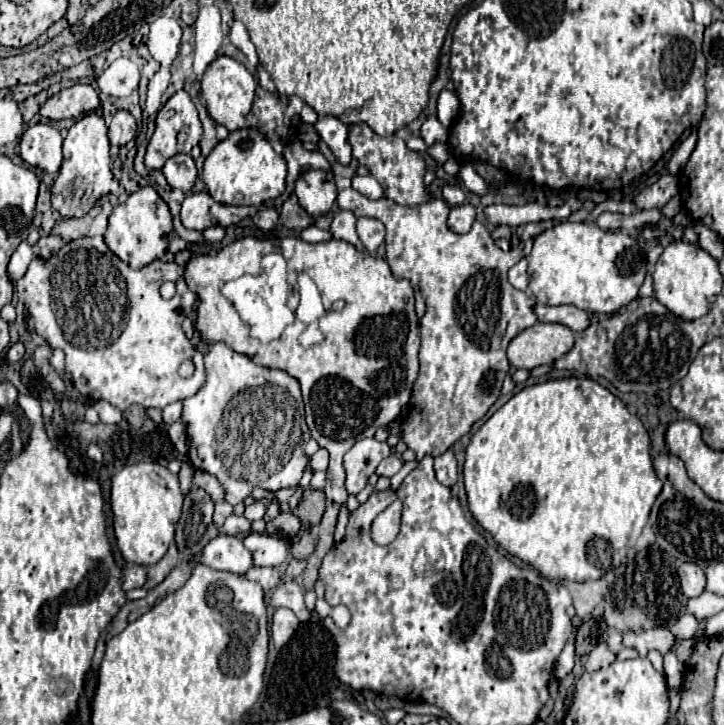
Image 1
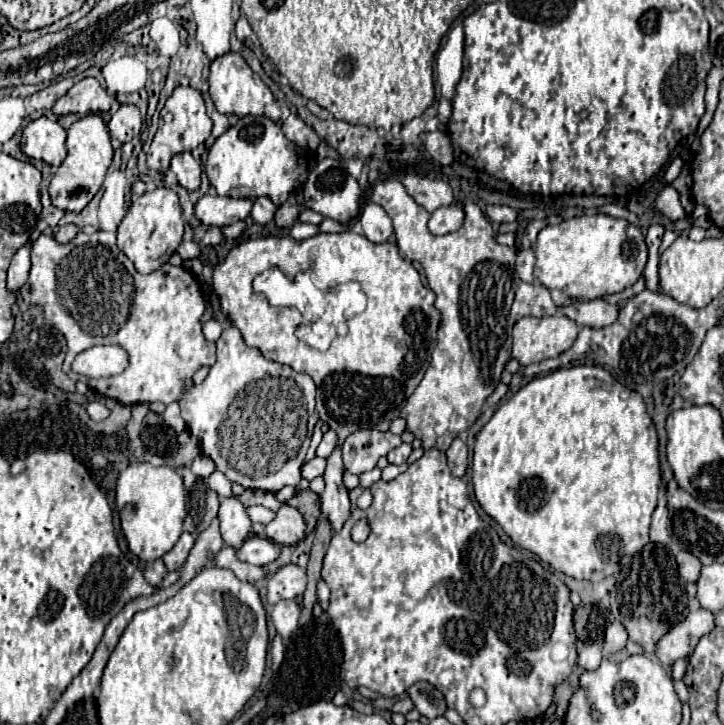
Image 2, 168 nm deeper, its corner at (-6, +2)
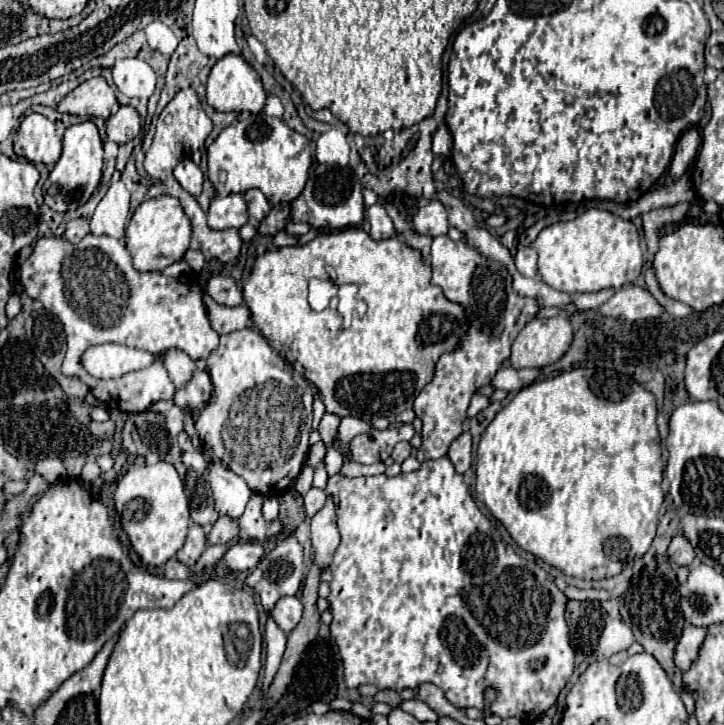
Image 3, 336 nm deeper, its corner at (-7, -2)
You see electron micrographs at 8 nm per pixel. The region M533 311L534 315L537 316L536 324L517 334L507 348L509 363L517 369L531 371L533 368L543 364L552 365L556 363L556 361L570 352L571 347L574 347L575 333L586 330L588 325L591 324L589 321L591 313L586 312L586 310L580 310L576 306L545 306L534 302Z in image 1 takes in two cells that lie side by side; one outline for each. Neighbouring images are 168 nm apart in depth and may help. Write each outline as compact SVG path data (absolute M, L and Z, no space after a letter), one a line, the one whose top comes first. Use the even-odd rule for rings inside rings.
M533 303L534 315L537 316L537 321L562 324L568 326L574 333L586 330L591 324L589 317L591 313L586 310L571 305L561 306L545 306L543 304Z
M536 321L534 326L530 326L530 328L526 328L526 330L517 334L509 343L507 358L511 366L531 371L533 368L542 366L543 364L552 365L556 363L556 361L562 359L565 354L570 352L571 347L574 347L574 343L575 333L568 326Z

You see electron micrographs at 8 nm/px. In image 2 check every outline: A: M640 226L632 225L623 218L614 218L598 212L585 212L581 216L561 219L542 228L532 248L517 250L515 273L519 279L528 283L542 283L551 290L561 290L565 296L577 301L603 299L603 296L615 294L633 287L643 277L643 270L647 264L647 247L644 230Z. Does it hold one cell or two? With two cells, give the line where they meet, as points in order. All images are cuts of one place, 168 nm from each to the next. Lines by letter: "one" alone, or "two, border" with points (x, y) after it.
A: two, border (532, 248), (535, 256), (532, 274), (536, 281)

